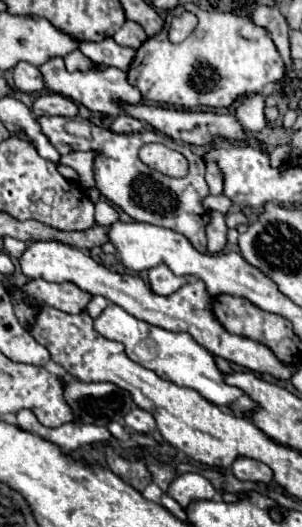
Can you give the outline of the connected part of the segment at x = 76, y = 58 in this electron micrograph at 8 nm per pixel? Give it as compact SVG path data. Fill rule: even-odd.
M80 49L72 51L70 55L66 55L64 61L66 61L66 69L68 71L78 71L78 69L108 69L106 65L94 65L94 61L90 61Z

